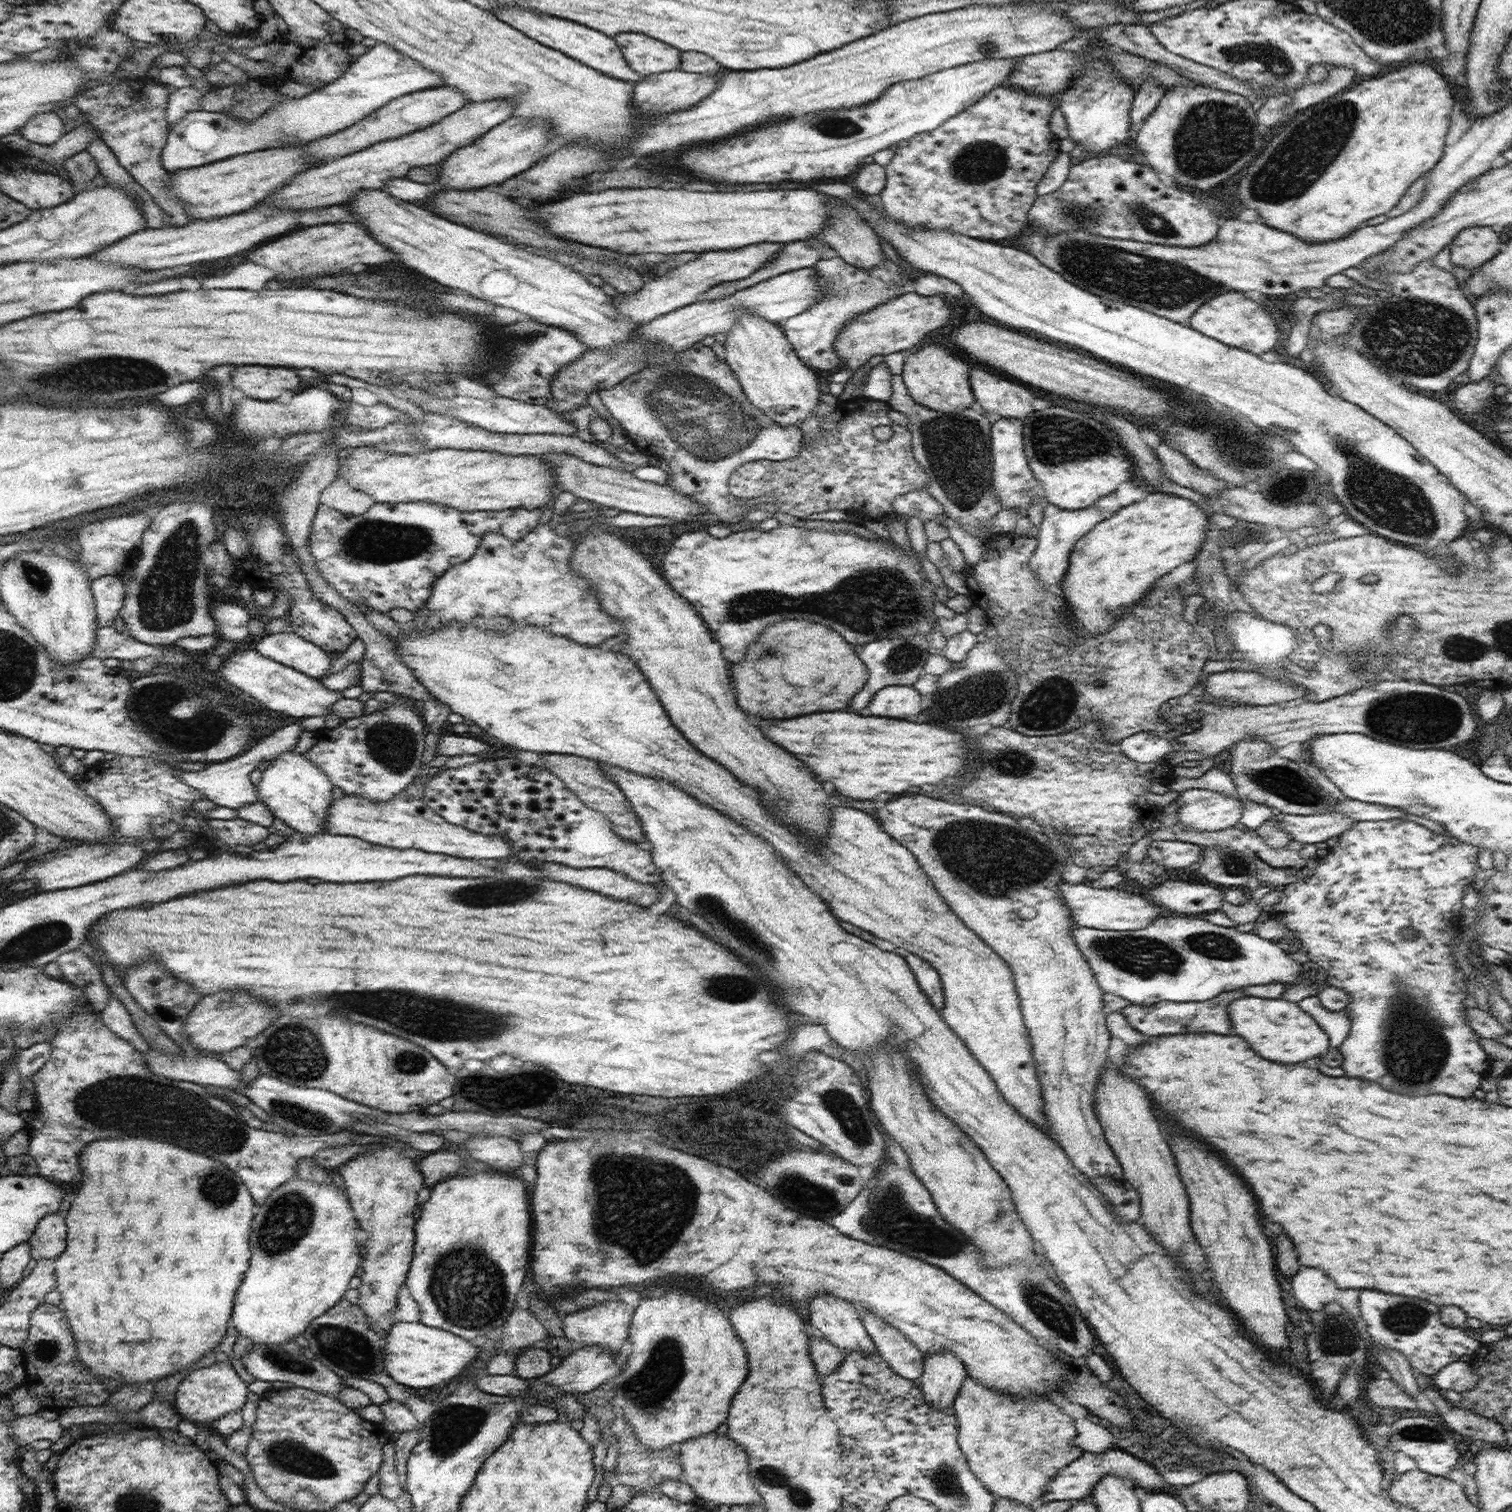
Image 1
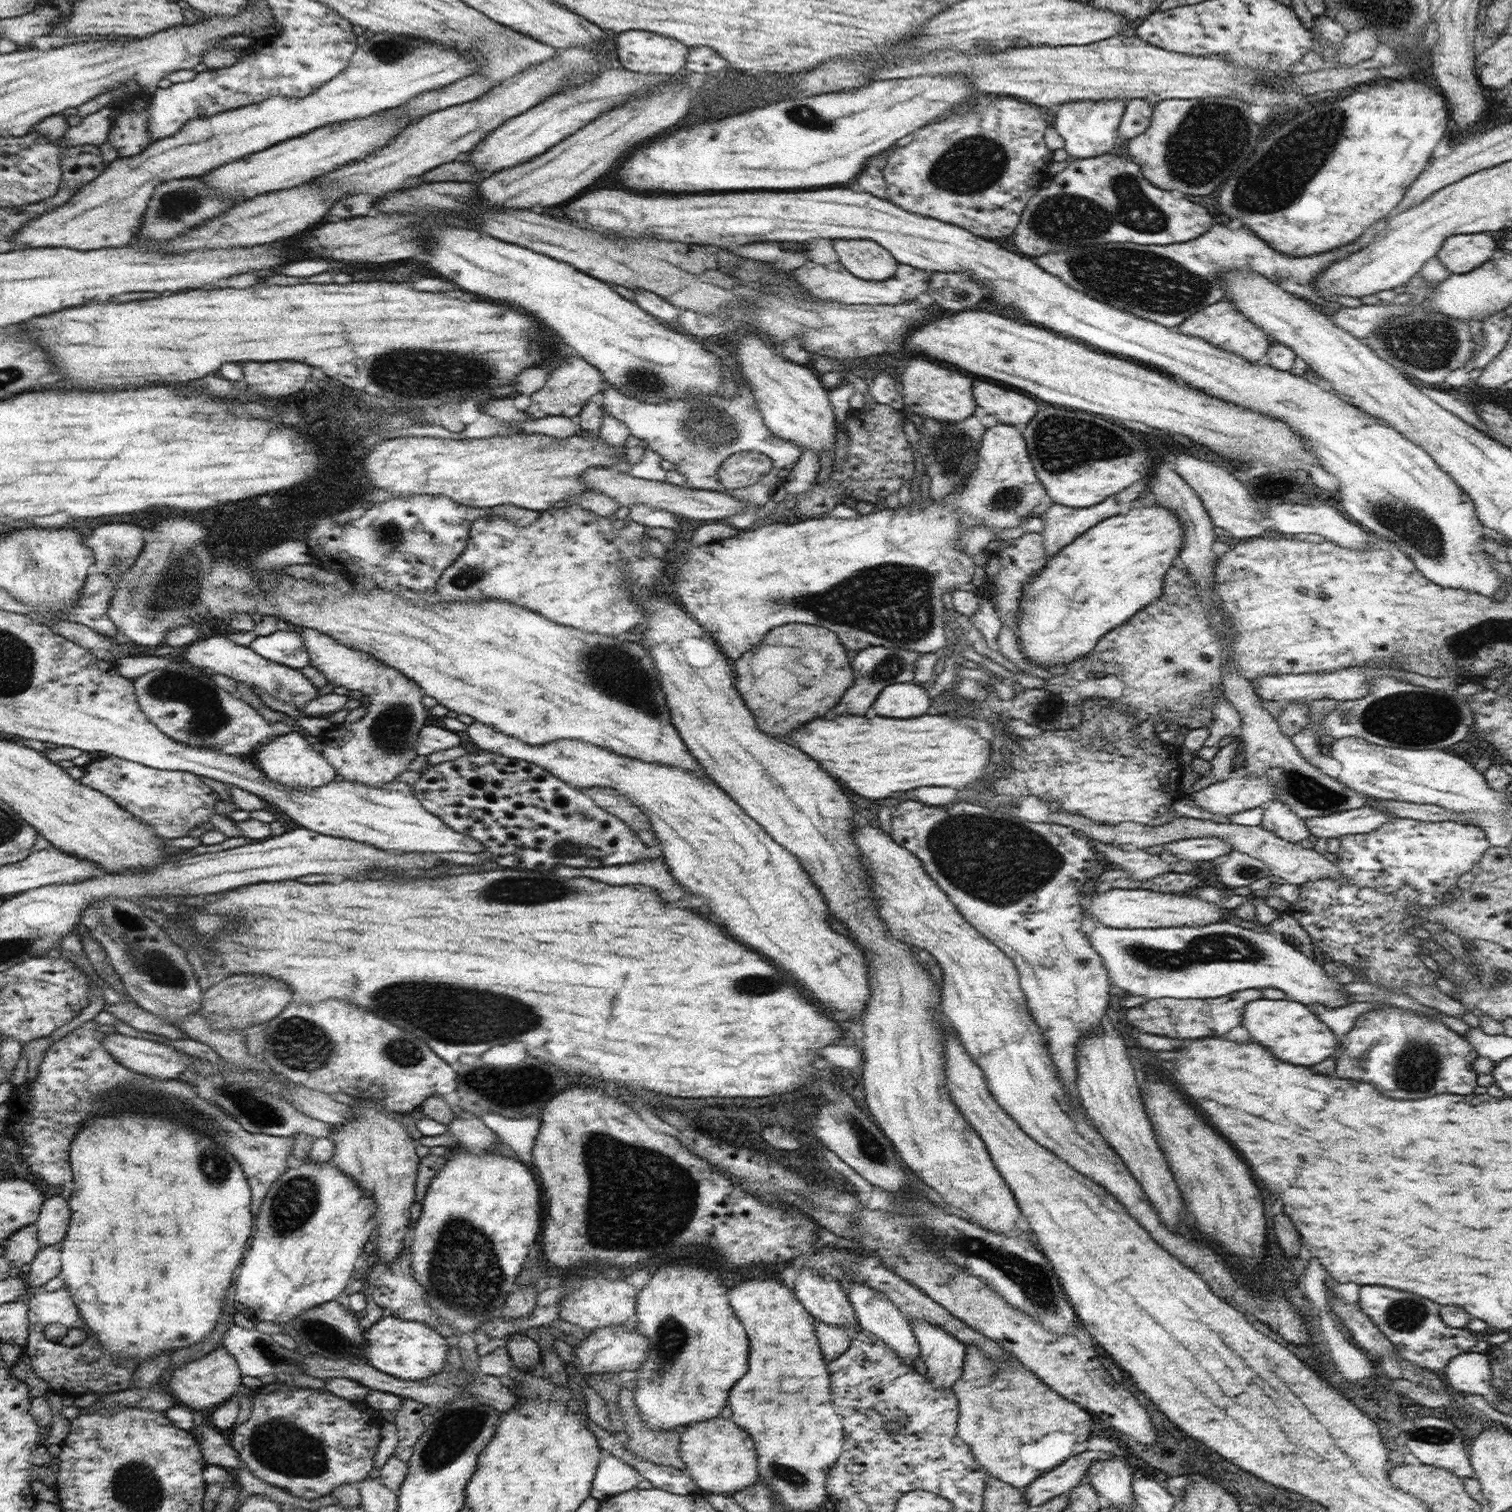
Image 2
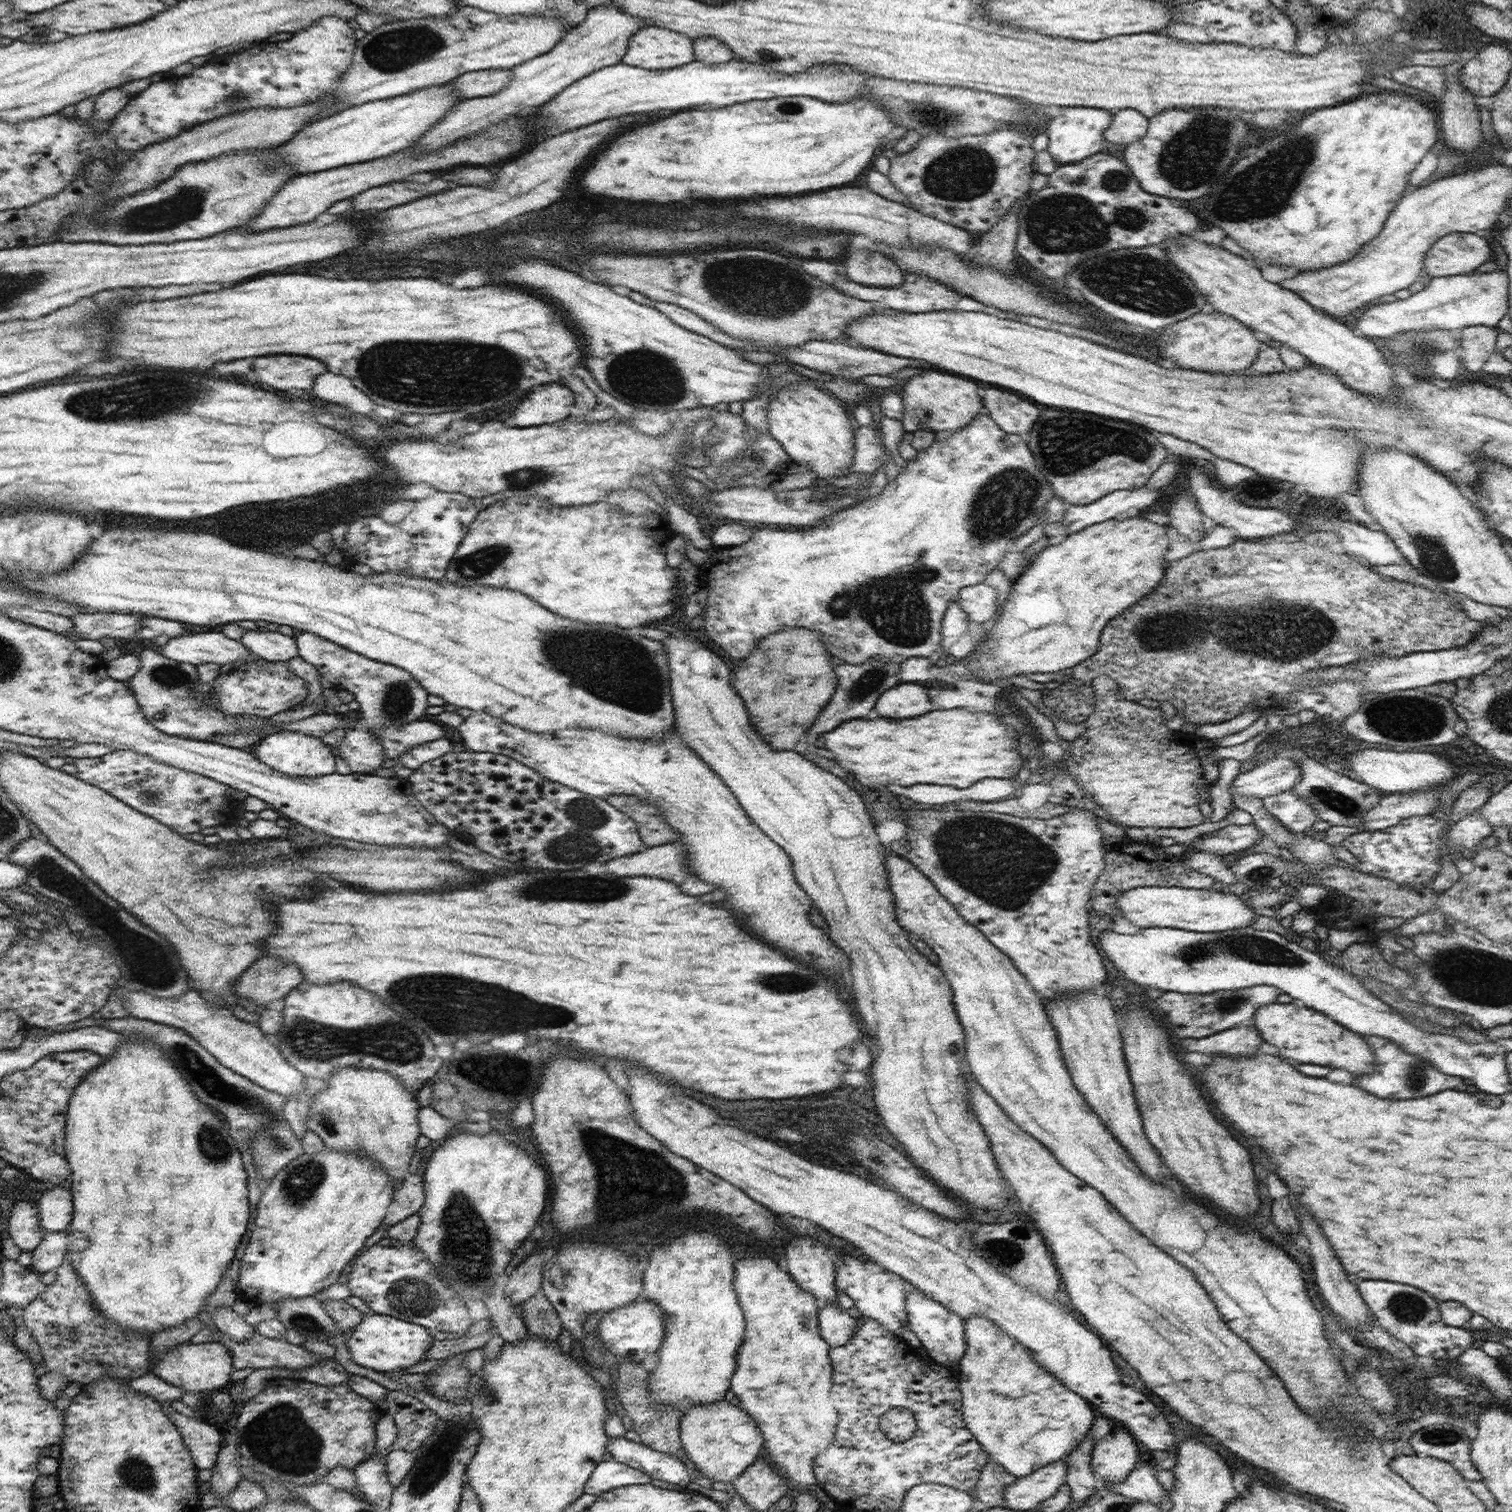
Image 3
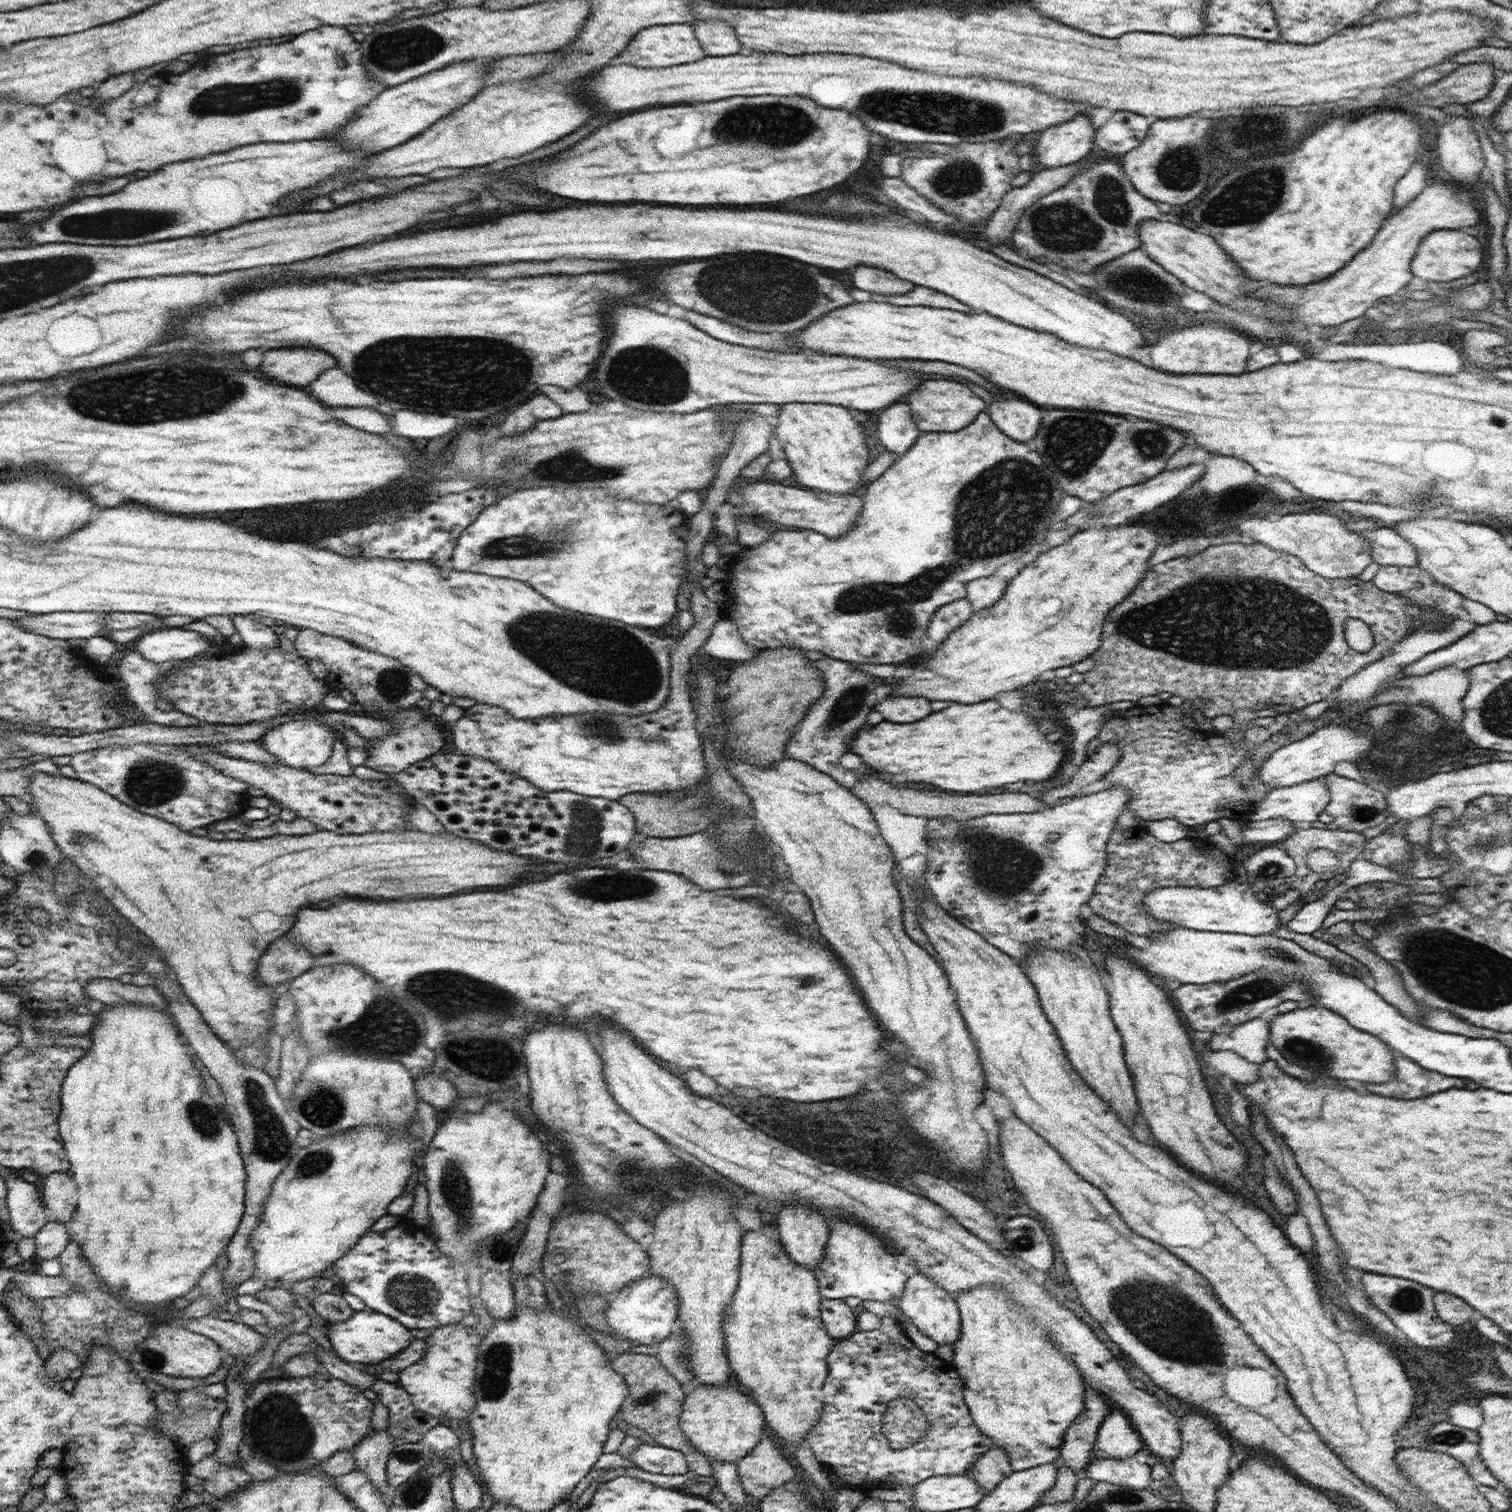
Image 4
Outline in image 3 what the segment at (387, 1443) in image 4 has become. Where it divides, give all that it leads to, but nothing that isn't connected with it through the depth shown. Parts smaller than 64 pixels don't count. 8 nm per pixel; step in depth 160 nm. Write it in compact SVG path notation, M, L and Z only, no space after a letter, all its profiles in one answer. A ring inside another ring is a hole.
M375 1452L368 1460L357 1464L353 1469L357 1486L372 1504L391 1508L391 1496L395 1489L388 1480L384 1457Z

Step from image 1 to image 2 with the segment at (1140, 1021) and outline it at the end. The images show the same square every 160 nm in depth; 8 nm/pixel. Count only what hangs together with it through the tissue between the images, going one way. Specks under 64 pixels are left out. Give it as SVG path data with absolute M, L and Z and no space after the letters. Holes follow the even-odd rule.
M1258 989L1239 990L1232 996L1224 998L1156 998L1149 1000L1136 1008L1128 1008L1126 1018L1132 1026L1138 1026L1150 1034L1168 1036L1168 1038L1206 1038L1206 1036L1222 1036L1230 1032L1234 1026L1242 1024L1244 1006L1250 1000L1262 998L1262 991Z

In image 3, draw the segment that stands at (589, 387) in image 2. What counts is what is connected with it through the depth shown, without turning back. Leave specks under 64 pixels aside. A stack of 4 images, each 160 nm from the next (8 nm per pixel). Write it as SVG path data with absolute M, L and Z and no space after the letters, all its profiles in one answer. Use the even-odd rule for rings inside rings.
M548 383L533 388L516 409L511 426L527 427L562 422L575 404L574 391L562 383Z

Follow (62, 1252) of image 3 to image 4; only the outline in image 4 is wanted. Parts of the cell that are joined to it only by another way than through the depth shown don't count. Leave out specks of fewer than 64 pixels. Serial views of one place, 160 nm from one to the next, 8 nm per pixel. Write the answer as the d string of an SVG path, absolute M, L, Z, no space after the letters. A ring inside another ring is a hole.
M50 1217L47 1223L36 1233L35 1256L38 1256L41 1261L59 1257L70 1239L65 1223Z

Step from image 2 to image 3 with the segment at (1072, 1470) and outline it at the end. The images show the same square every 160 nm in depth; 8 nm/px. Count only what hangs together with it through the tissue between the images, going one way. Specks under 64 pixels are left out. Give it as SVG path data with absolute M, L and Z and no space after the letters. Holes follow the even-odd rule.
M1064 1459L1052 1462L1016 1479L1005 1488L1006 1508L1015 1511L1038 1509L1043 1500L1054 1496L1066 1481L1067 1464Z

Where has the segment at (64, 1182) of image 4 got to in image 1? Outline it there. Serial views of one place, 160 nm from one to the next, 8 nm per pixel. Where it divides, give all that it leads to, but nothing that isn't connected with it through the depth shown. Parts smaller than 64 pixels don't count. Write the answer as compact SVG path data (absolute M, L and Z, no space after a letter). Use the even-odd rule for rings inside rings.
M51 1212L40 1219L31 1240L31 1258L40 1261L43 1258L54 1258L66 1248L66 1224L60 1212Z

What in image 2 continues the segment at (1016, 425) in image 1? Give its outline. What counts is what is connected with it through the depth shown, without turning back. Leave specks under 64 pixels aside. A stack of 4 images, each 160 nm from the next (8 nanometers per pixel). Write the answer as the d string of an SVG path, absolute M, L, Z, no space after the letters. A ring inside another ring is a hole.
M999 422L984 431L977 469L959 490L947 494L943 500L934 500L930 495L931 501L922 497L924 507L914 501L911 507L901 505L898 509L876 511L863 507L858 519L825 515L804 518L799 523L775 522L700 546L690 541L681 544L683 553L673 564L678 571L678 596L688 614L692 612L732 660L758 646L774 626L800 622L834 630L848 651L883 646L902 647L920 654L937 653L948 644L948 636L944 635L944 592L970 587L975 573L975 563L957 548L961 532L976 523L984 523L992 527L998 540L997 534L1002 530L1022 525L1046 496L1046 489L1032 468L1021 429Z

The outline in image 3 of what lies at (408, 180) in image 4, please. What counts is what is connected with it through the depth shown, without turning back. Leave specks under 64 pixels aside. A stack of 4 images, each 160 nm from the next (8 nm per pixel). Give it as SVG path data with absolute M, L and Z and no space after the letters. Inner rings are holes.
M440 178L426 184L416 184L416 182L403 180L392 181L386 186L375 186L362 192L362 194L356 194L352 198L352 202L354 202L356 210L384 210L384 208L412 202L416 198L432 196L432 194L438 194L444 190L448 190L448 184Z

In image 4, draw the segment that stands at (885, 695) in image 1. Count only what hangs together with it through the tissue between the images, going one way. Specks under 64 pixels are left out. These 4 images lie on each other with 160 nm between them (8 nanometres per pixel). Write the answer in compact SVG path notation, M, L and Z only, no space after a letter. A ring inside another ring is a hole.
M890 696L882 704L878 704L876 710L884 714L884 720L900 724L922 720L932 712L930 702L926 698L912 698L912 696Z

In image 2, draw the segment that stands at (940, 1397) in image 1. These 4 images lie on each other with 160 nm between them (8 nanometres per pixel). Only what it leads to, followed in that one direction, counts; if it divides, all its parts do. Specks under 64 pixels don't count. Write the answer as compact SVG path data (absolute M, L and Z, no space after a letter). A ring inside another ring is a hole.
M923 1318L909 1325L919 1342L919 1363L927 1380L935 1388L952 1388L963 1373L966 1345Z

